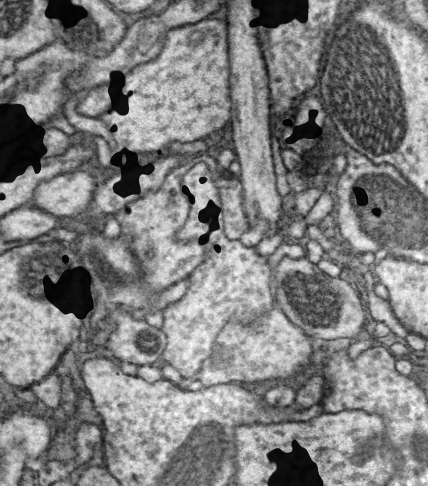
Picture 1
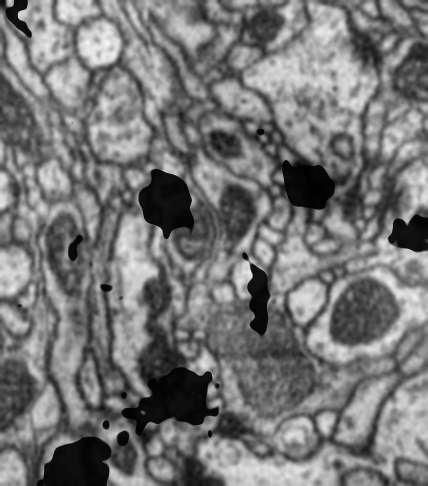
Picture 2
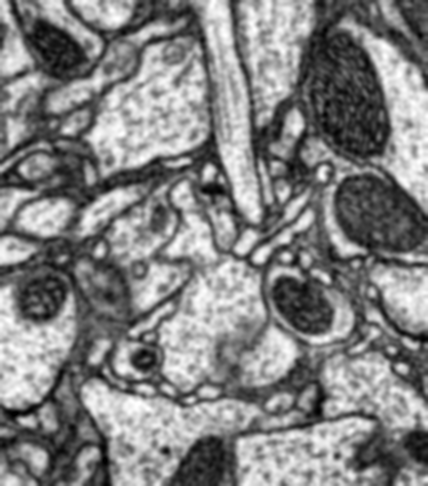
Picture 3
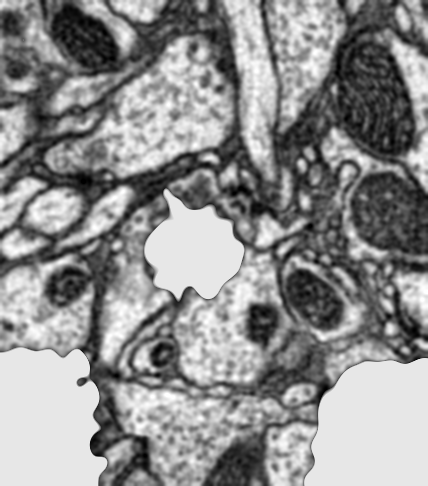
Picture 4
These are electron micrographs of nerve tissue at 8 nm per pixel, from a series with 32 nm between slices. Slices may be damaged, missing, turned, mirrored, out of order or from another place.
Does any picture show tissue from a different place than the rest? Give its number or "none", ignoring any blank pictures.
2

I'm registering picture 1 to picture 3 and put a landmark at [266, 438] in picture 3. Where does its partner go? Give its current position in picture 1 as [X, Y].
[266, 429]

